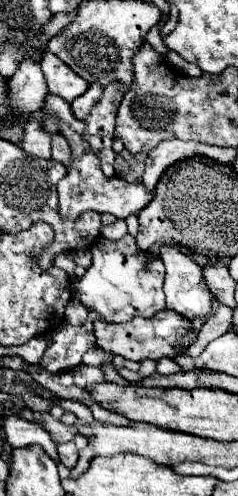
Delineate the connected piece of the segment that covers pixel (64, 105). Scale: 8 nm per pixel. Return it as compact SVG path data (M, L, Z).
M47 94L43 110L59 120L61 134L67 138L71 152L73 152L73 164L67 170L67 176L57 184L59 216L63 220L77 220L77 218L81 218L81 214L85 214L89 210L99 212L99 214L109 212L115 218L127 218L129 214L137 214L141 208L145 208L149 204L149 200L153 198L153 192L147 192L147 188L143 188L143 184L131 184L119 176L107 178L103 174L101 160L97 158L97 154L91 150L89 142L85 140L85 122L73 114L69 102L61 100L59 96Z

